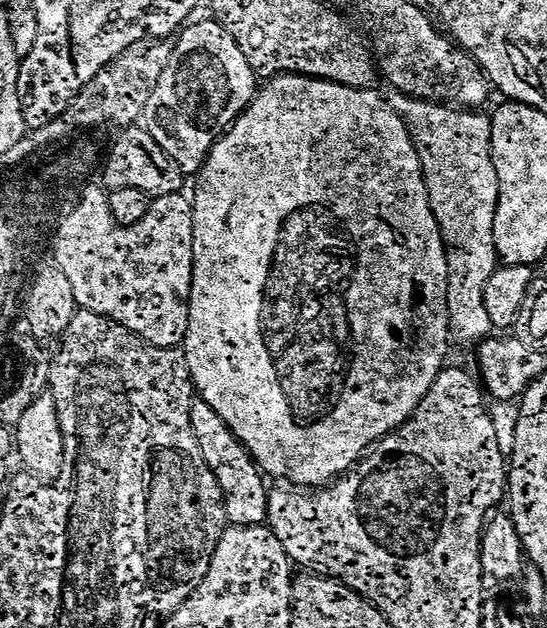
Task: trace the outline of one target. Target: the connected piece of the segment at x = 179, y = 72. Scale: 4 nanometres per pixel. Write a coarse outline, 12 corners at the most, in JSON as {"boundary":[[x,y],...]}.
{"boundary":[[217,19],[177,34],[150,109],[201,174],[259,78]]}

